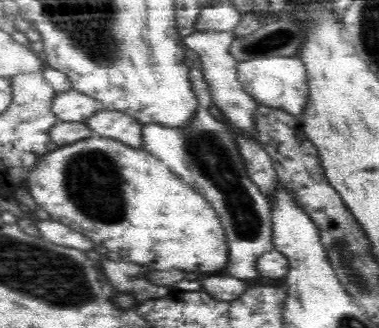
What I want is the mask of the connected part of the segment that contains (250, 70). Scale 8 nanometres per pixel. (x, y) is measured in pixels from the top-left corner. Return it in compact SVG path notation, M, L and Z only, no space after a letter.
M259 56L236 65L241 87L258 105L276 108L300 117L307 108L310 96L308 75L304 61L298 56Z

